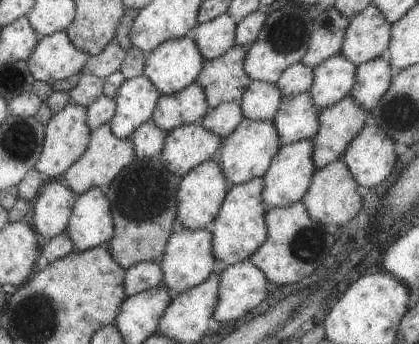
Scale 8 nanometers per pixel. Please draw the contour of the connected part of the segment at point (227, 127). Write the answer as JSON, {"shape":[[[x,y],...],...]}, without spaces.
{"shape":[[[230,101],[208,109],[208,112],[197,122],[204,130],[208,130],[208,132],[223,139],[242,122],[243,118],[240,104]]]}

